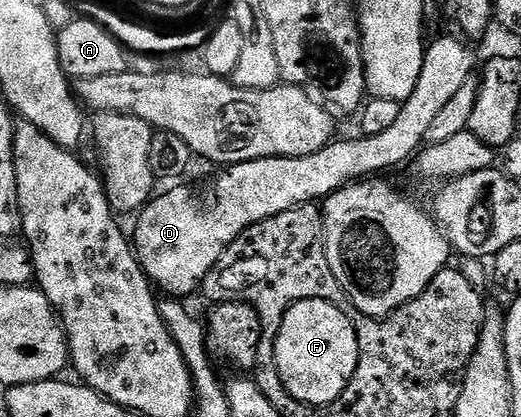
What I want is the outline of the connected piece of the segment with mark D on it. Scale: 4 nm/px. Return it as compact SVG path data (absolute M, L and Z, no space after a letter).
M458 36L455 37L439 37L435 42L428 44L423 50L423 66L421 67L421 76L417 78L417 88L413 90L413 95L409 95L409 99L405 99L401 102L399 110L397 111L397 119L387 130L379 133L378 135L369 135L364 137L362 135L356 136L356 141L339 141L340 139L332 139L329 144L327 144L324 149L317 151L313 155L301 155L300 157L262 157L259 160L249 160L245 163L235 164L224 168L220 173L222 173L215 181L213 187L207 191L197 191L193 187L189 187L187 183L177 183L170 186L165 193L156 194L152 196L150 201L144 205L138 215L136 216L136 223L134 231L131 231L131 241L139 260L139 265L142 267L143 272L146 273L148 278L156 279L159 277L158 288L163 293L168 296L174 296L180 299L186 298L185 295L191 294L194 290L195 292L202 286L203 279L205 275L209 273L216 265L218 259L225 253L225 251L230 247L234 241L244 233L252 225L256 225L259 222L263 222L265 219L272 217L273 215L281 215L281 211L289 211L293 207L298 205L309 205L318 202L320 199L326 199L331 196L332 193L336 193L338 189L344 189L347 185L353 185L356 181L361 181L364 179L374 178L376 175L383 175L386 169L395 169L398 165L403 165L407 160L414 158L416 154L424 148L426 137L429 133L429 126L433 123L433 118L436 117L444 109L445 103L449 103L449 99L453 99L453 94L460 87L465 87L467 81L472 80L473 74L471 73L475 69L475 53L470 49L468 42L466 40L460 39Z

